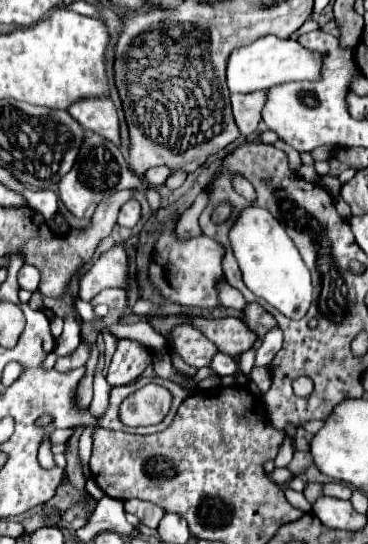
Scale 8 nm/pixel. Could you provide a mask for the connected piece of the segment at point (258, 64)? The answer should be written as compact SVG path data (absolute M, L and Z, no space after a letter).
M263 35L253 43L231 51L227 59L225 75L231 93L253 93L273 87L275 83L319 79L319 67L321 67L319 55L311 55L311 51L303 51L303 47L299 47L297 41L279 39L277 35Z

